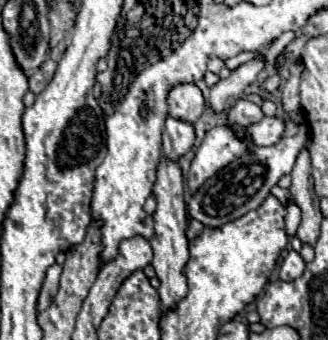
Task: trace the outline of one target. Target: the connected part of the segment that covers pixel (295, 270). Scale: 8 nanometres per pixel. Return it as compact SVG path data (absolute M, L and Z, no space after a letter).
M290 249L288 255L286 255L284 261L282 261L280 279L282 279L282 281L290 281L290 279L300 277L300 275L304 273L304 265L306 265L306 263L304 263L304 259L300 257L300 253L294 251L294 249Z

